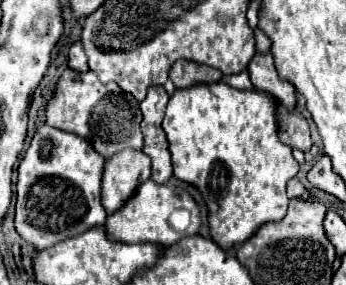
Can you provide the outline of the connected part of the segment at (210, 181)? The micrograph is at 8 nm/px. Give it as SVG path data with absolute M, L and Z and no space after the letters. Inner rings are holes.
M222 81L212 85L194 85L190 89L178 89L168 101L162 129L168 137L174 177L194 185L202 193L202 199L208 207L210 237L222 249L230 249L238 243L244 243L256 233L260 225L268 221L280 221L286 215L286 183L296 177L298 163L292 157L292 149L284 145L276 135L274 105L274 97L266 91L238 91Z

